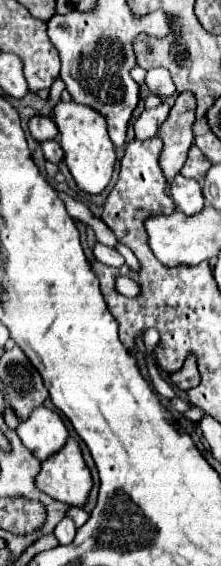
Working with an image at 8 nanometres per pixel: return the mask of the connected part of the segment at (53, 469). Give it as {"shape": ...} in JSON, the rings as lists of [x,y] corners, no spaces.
{"shape":[[[67,439],[63,449],[53,453],[43,461],[41,473],[35,479],[35,485],[51,495],[57,501],[63,501],[71,507],[83,507],[89,491],[93,487],[91,473],[83,461],[79,443],[75,439]]]}

